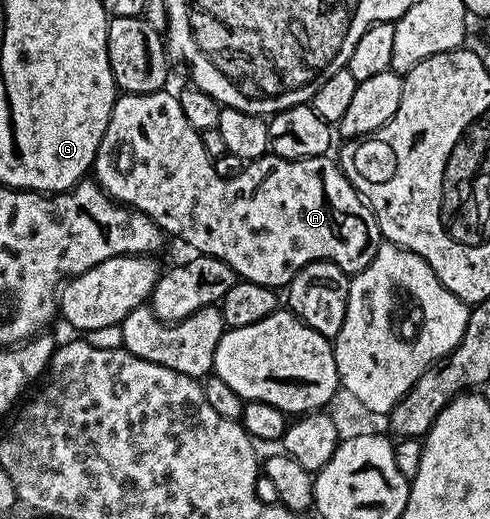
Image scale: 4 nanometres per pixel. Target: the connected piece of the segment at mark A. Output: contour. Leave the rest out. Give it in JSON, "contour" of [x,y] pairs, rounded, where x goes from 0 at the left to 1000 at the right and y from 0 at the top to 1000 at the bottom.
{"contour":[[[329,175],[306,181],[253,179],[239,185],[224,222],[224,237],[208,260],[208,276],[200,283],[192,312],[194,355],[202,356],[231,387],[280,410],[296,410],[329,445],[343,453],[353,449],[363,462],[378,464],[392,478],[392,484],[402,489],[453,499],[482,524],[488,539],[535,545],[559,559],[586,553],[600,538],[600,530],[608,530],[608,522],[616,522],[616,514],[624,514],[643,503],[678,503],[690,514],[698,514],[698,522],[712,530],[737,526],[759,505],[767,489],[767,478],[780,470],[767,416],[761,414],[759,401],[737,380],[735,370],[718,358],[714,345],[702,335],[692,316],[680,304],[676,310],[676,301],[584,306],[561,299],[541,299],[529,303],[522,310],[504,312],[490,331],[478,335],[476,341],[455,341],[445,337],[435,304],[420,299],[420,283],[412,283],[410,250],[388,245],[380,222],[371,222],[365,185],[357,177],[343,177]]]}

